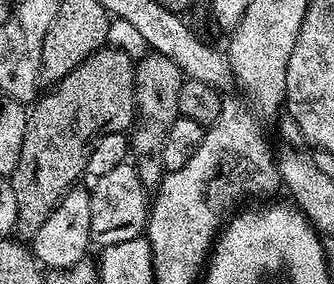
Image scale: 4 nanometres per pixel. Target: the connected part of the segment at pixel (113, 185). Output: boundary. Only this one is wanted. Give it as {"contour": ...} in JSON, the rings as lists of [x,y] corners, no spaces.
{"contour":[[[125,161],[122,165],[114,165],[110,173],[102,173],[102,177],[94,180],[90,187],[90,237],[97,248],[110,245],[122,245],[122,241],[141,238],[148,226],[150,210],[150,191],[142,185],[142,177],[138,177],[135,166]]]}

